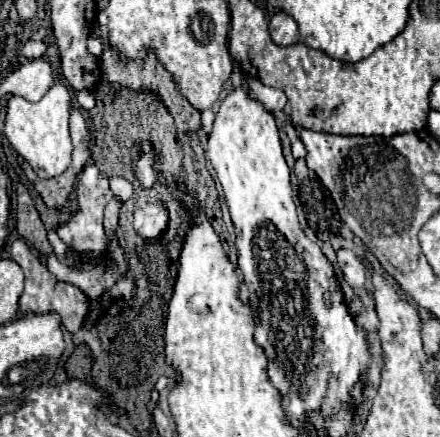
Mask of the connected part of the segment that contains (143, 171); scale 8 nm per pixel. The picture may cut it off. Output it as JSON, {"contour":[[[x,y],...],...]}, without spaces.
{"contour":[[[142,143],[140,145],[140,159],[136,161],[136,177],[142,187],[152,187],[156,181],[156,171],[154,171],[156,155],[152,151],[152,145]]]}

